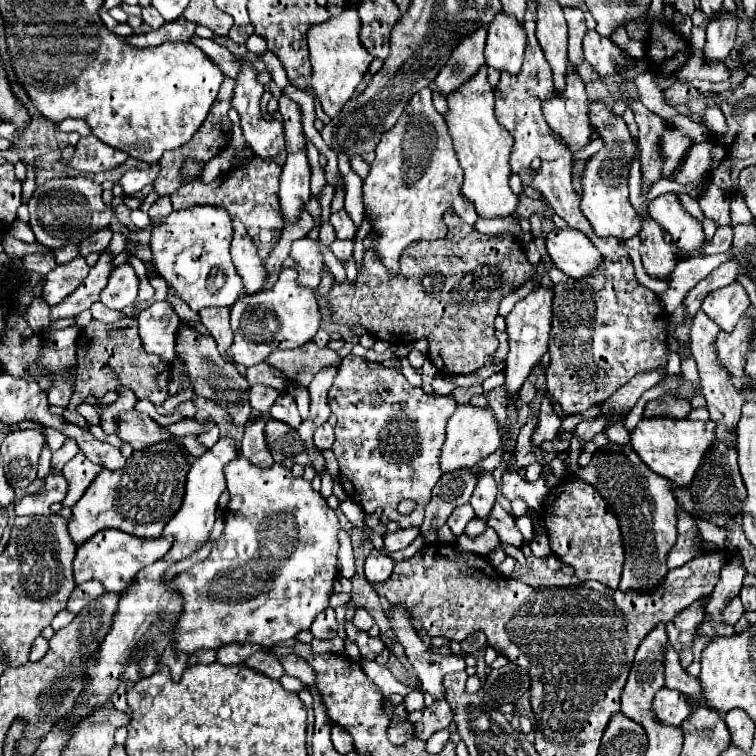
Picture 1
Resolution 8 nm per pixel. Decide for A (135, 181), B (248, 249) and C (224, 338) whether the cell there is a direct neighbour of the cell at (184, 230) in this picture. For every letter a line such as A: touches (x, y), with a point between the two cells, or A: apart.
A: apart
B: touches (230, 254)
C: touches (213, 306)

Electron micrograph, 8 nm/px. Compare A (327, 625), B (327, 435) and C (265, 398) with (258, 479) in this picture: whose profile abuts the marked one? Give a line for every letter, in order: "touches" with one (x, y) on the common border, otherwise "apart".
A: touches (316, 616)
B: apart
C: apart

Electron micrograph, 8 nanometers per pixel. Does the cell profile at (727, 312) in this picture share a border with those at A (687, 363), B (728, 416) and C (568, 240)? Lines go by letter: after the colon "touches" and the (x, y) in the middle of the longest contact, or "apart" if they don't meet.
A: apart
B: touches (711, 319)
C: apart

